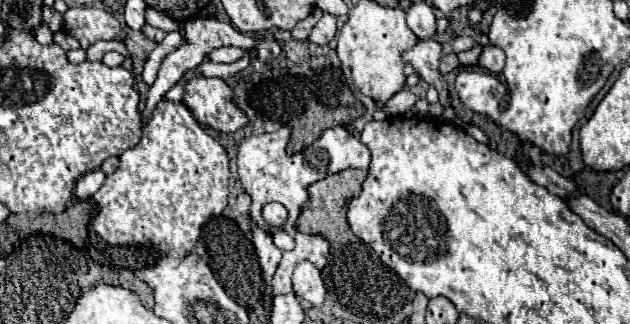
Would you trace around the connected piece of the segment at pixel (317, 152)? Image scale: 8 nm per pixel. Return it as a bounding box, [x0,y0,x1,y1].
[238,126,370,236]

